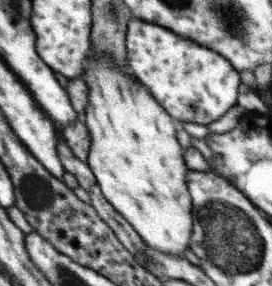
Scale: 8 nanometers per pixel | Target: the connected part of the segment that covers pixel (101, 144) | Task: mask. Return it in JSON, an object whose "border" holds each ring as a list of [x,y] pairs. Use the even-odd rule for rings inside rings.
{"border":[[[112,55],[100,56],[98,60],[92,60],[92,56],[90,56],[90,60],[86,60],[86,64],[84,64],[84,76],[86,76],[86,78],[82,79],[86,80],[86,87],[88,87],[88,106],[85,108],[84,121],[90,135],[87,163],[91,171],[95,174],[104,198],[134,227],[134,230],[141,236],[141,239],[146,245],[155,248],[157,251],[168,253],[169,255],[183,257],[184,251],[190,247],[193,227],[193,208],[187,187],[188,167],[186,167],[186,163],[184,163],[184,149],[177,139],[177,121],[164,112],[164,108],[150,96],[150,92],[148,92],[134,76],[128,76],[128,72],[124,72],[120,66],[114,64]]]}

